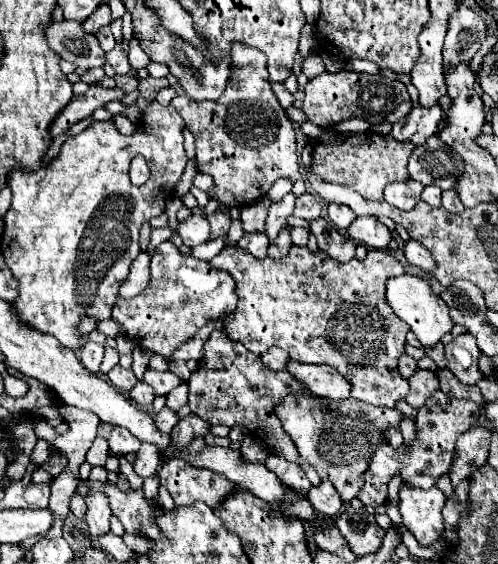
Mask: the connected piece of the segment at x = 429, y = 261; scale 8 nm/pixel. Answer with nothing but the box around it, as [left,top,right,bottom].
[403,240,437,272]

